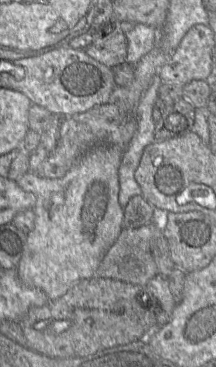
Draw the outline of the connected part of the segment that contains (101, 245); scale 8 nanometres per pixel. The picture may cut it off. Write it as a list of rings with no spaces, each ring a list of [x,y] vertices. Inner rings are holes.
[[[100,145],[89,150],[62,178],[45,178],[29,171],[16,181],[20,188],[36,197],[32,208],[34,227],[27,234],[26,247],[17,267],[18,277],[24,285],[44,292],[50,301],[63,296],[79,281],[94,277],[105,253],[123,229],[118,175],[123,153],[118,147]]]

